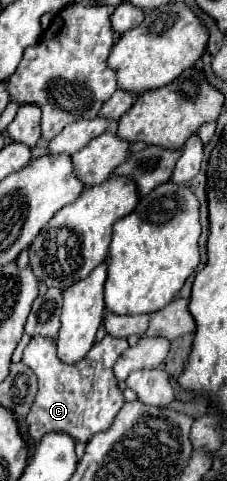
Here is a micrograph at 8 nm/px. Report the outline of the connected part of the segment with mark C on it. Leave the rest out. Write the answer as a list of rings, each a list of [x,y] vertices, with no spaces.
[[[107,334],[87,352],[83,360],[65,364],[57,358],[53,340],[43,336],[31,338],[27,348],[23,350],[23,362],[37,376],[37,396],[31,412],[27,414],[29,438],[33,440],[33,444],[39,444],[39,440],[47,432],[65,432],[73,436],[75,442],[85,444],[89,442],[89,438],[105,432],[113,424],[113,418],[125,402],[123,392],[117,388],[117,380],[113,376],[113,364],[117,360],[117,354],[121,354],[125,348],[129,348],[125,338],[113,338]]]

